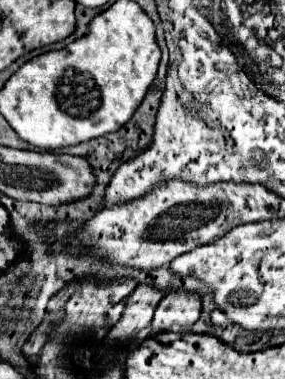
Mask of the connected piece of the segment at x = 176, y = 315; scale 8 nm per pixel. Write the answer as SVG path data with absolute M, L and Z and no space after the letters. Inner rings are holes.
M176 290L162 298L162 302L156 308L154 320L152 320L152 334L174 330L184 332L190 330L192 324L200 318L202 312L202 296L196 292Z

